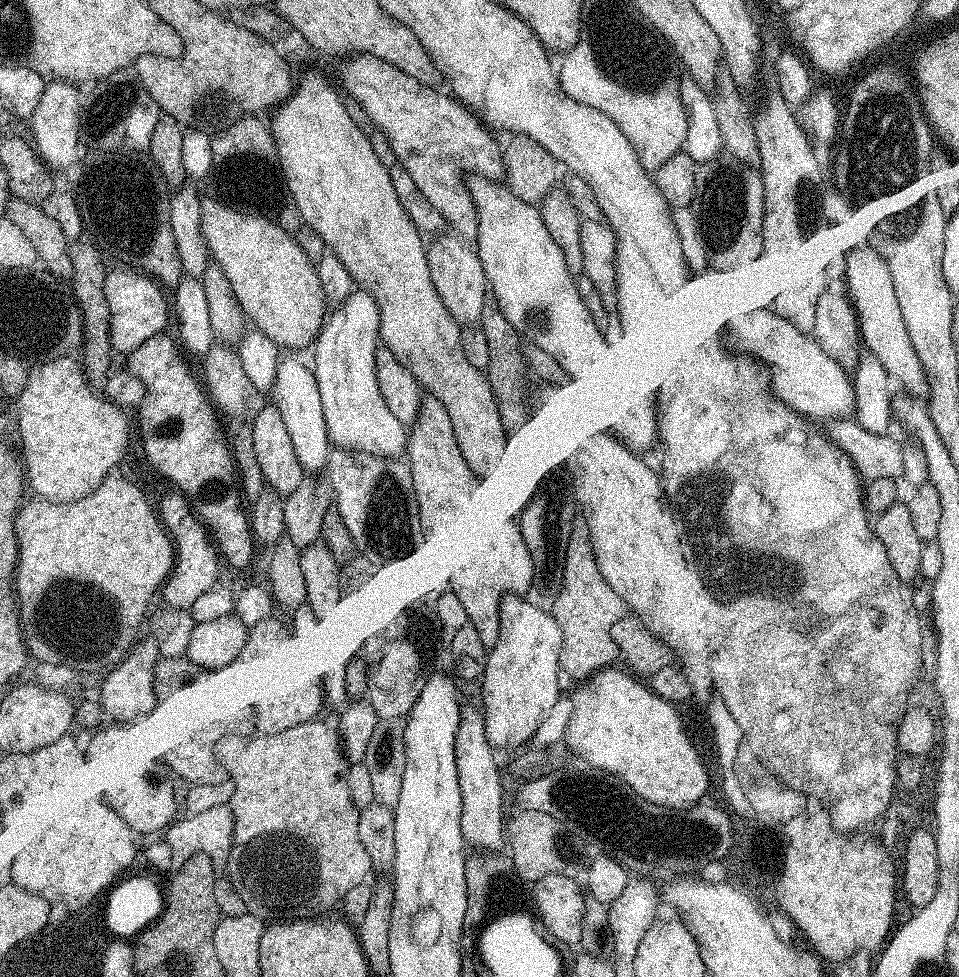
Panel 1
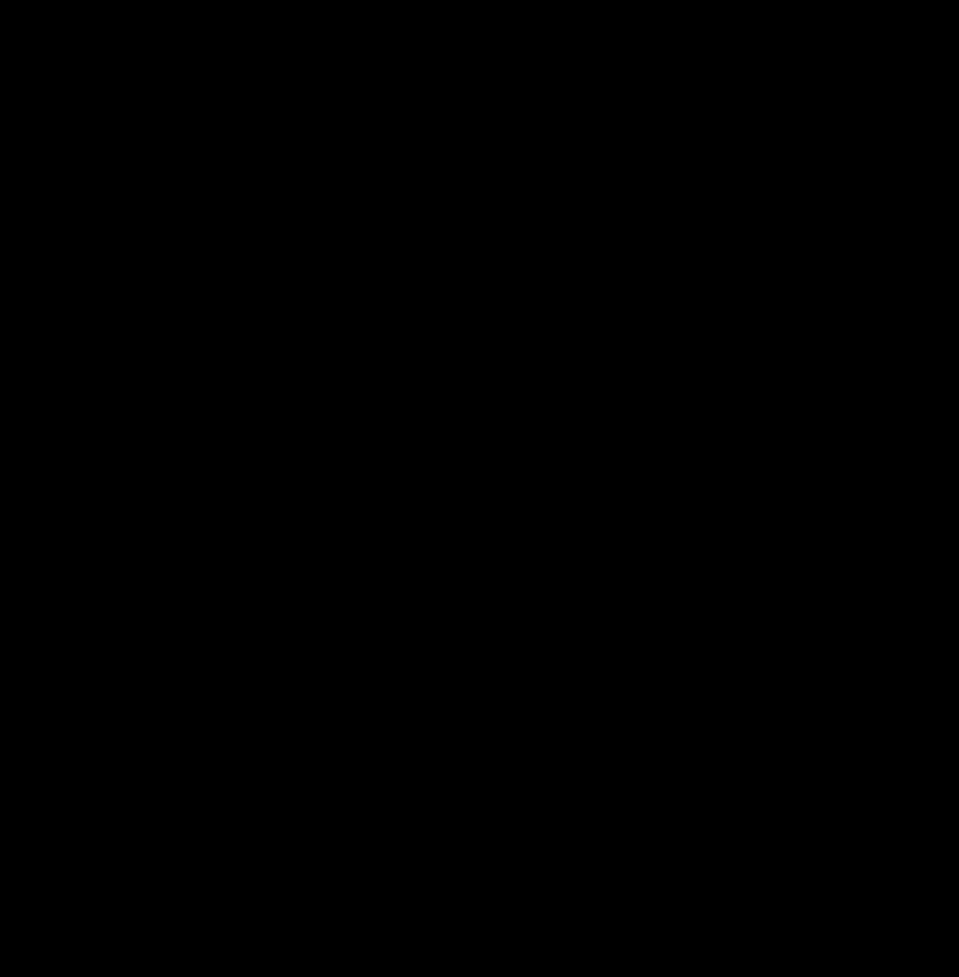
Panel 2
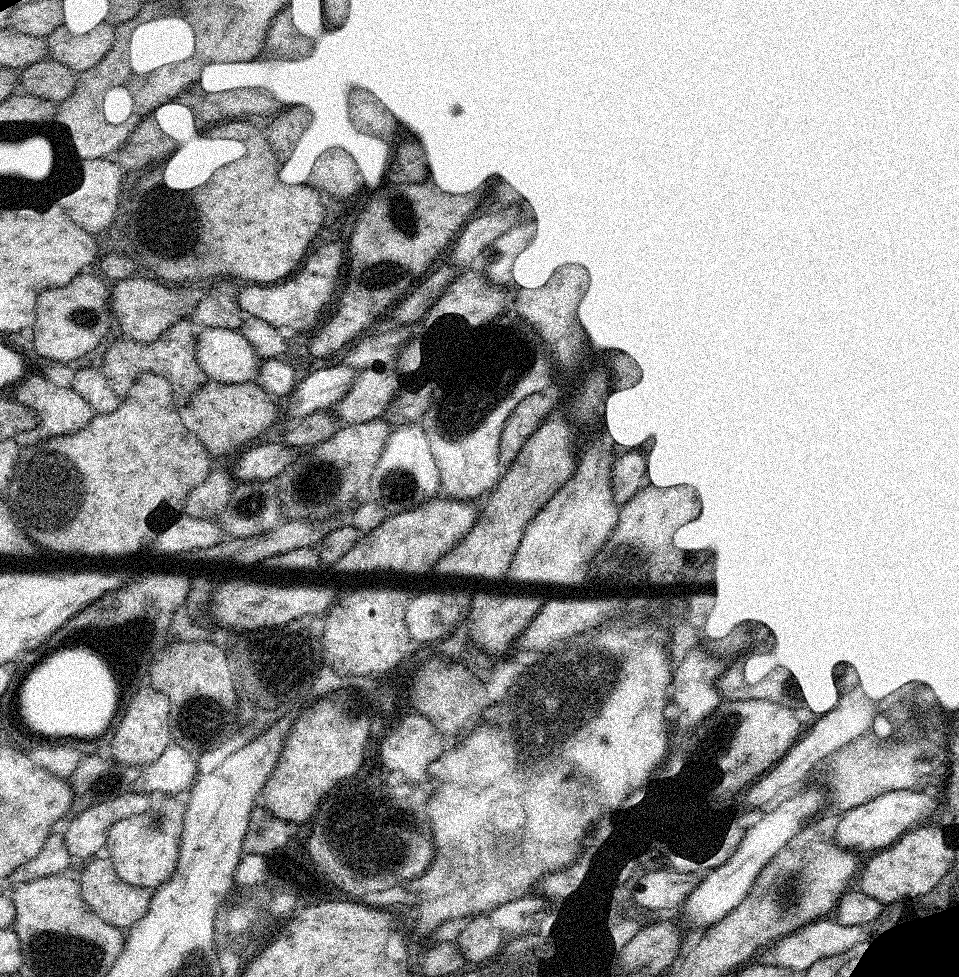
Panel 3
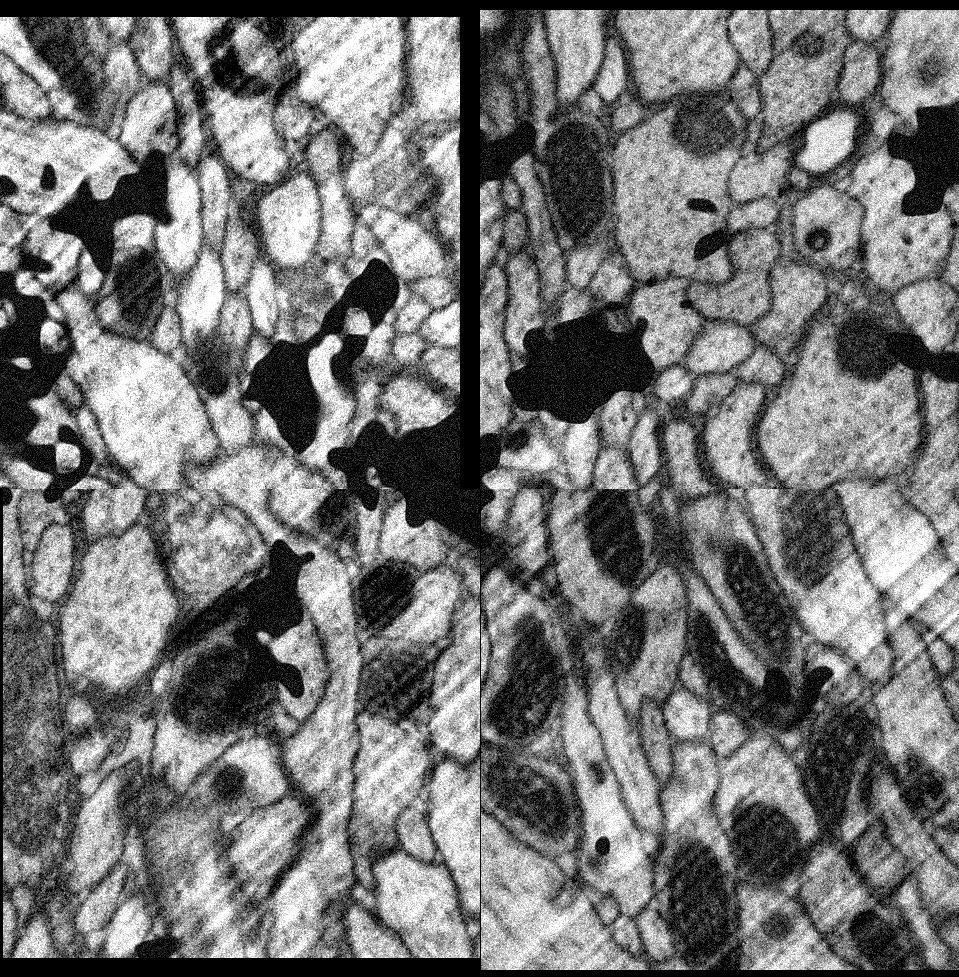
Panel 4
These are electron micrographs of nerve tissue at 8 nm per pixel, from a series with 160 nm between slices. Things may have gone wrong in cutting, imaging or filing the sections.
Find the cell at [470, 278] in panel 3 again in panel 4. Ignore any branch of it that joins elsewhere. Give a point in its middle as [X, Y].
[150, 133]

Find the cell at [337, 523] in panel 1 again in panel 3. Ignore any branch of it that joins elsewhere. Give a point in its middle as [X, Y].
[413, 401]

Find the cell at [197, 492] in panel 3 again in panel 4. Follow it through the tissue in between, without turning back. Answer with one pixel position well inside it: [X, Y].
[611, 284]

